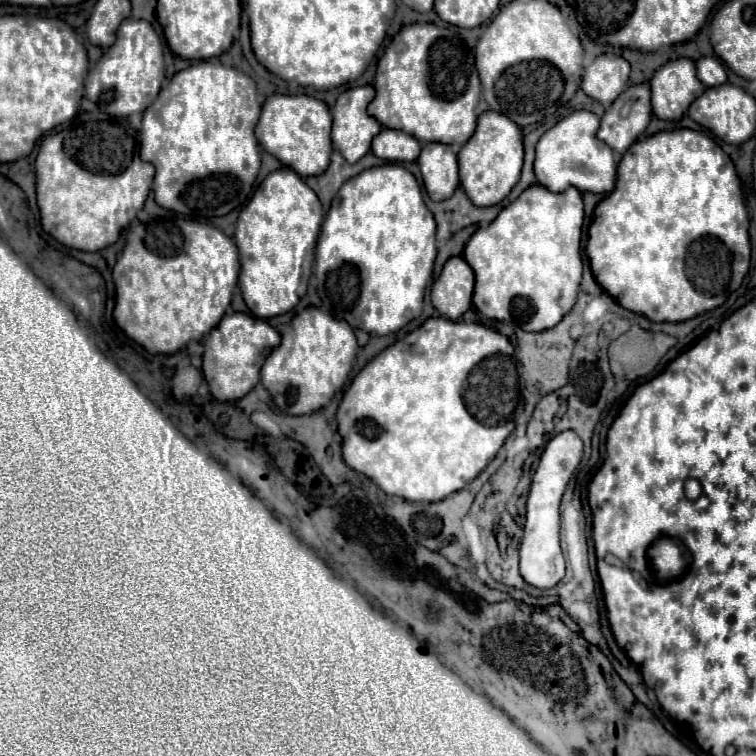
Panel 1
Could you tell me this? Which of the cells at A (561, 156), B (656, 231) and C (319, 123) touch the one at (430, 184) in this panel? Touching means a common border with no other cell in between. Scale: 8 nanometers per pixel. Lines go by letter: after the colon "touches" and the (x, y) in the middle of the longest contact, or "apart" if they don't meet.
A: apart
B: apart
C: apart

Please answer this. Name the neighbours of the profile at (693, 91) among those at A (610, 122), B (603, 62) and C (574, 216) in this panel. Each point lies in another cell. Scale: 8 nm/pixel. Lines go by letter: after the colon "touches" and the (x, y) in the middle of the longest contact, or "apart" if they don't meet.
A: touches (650, 98)
B: apart
C: apart

